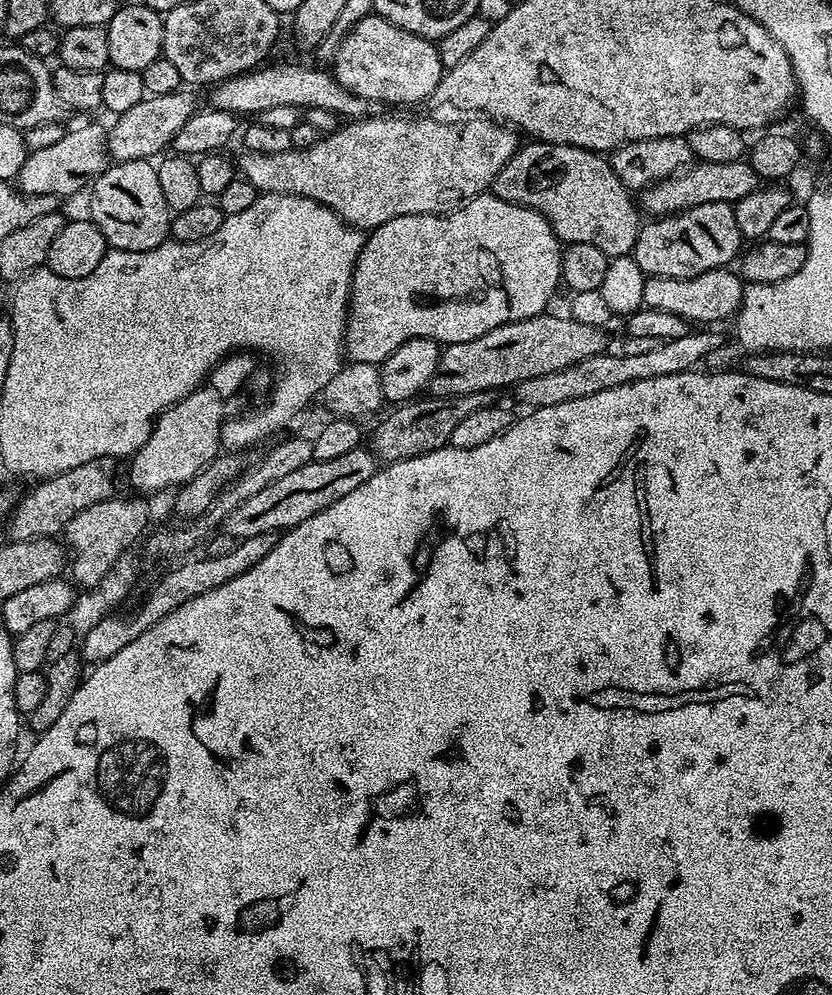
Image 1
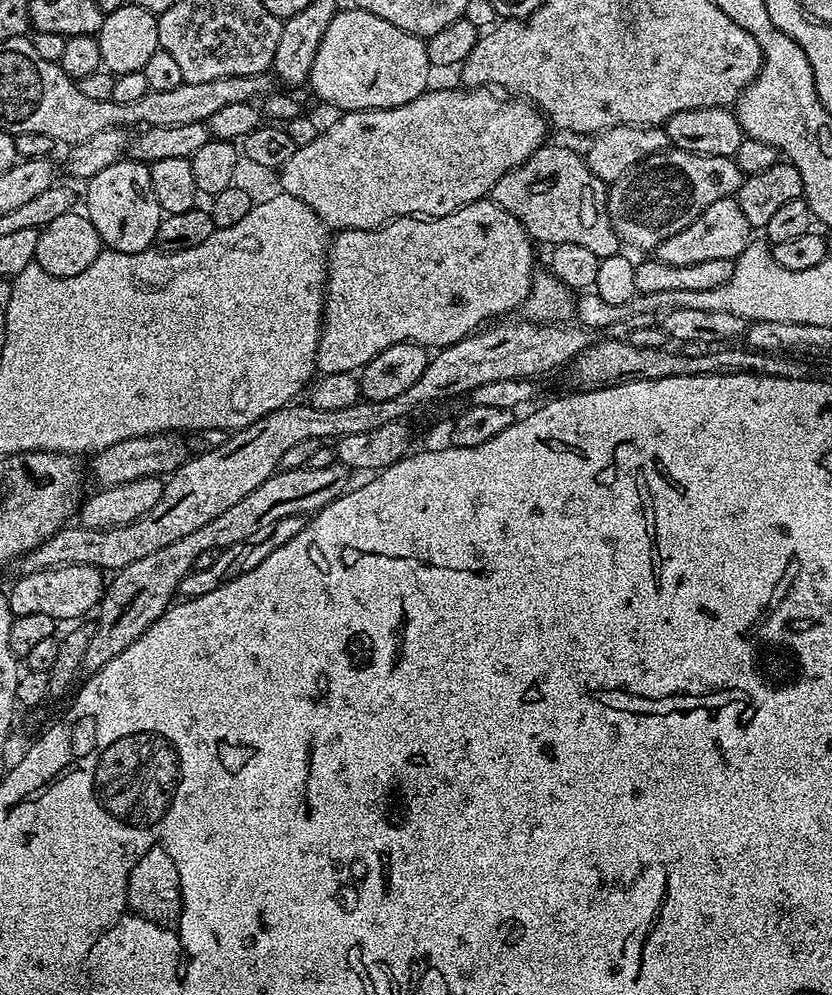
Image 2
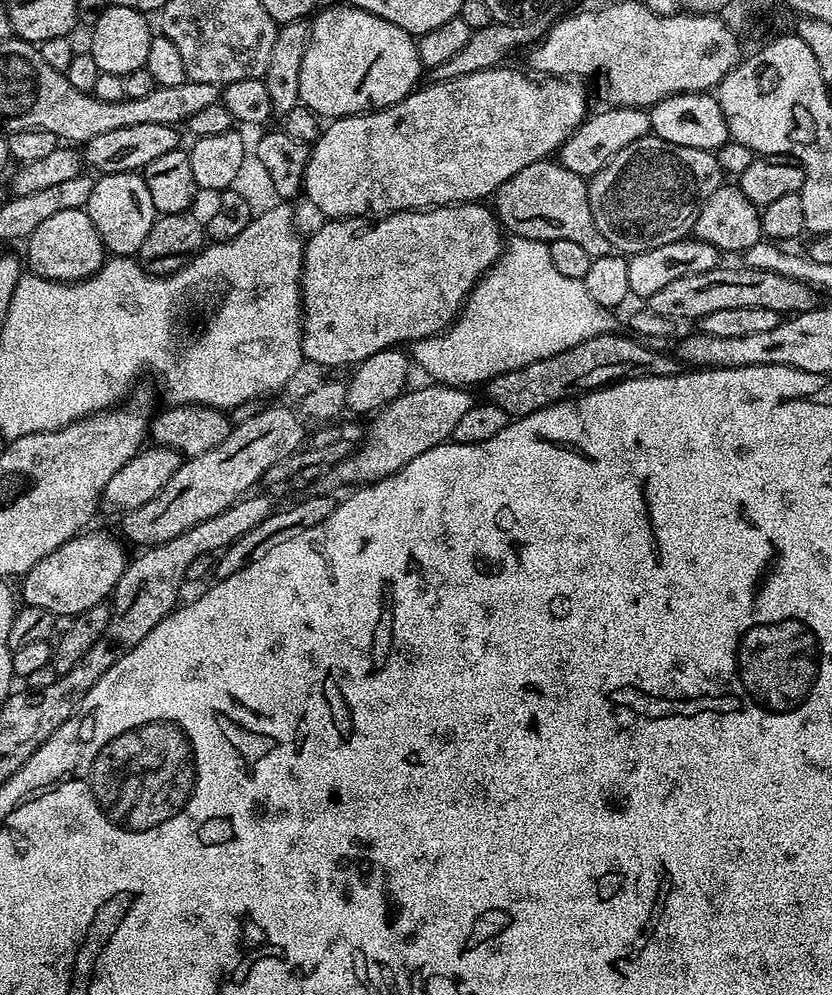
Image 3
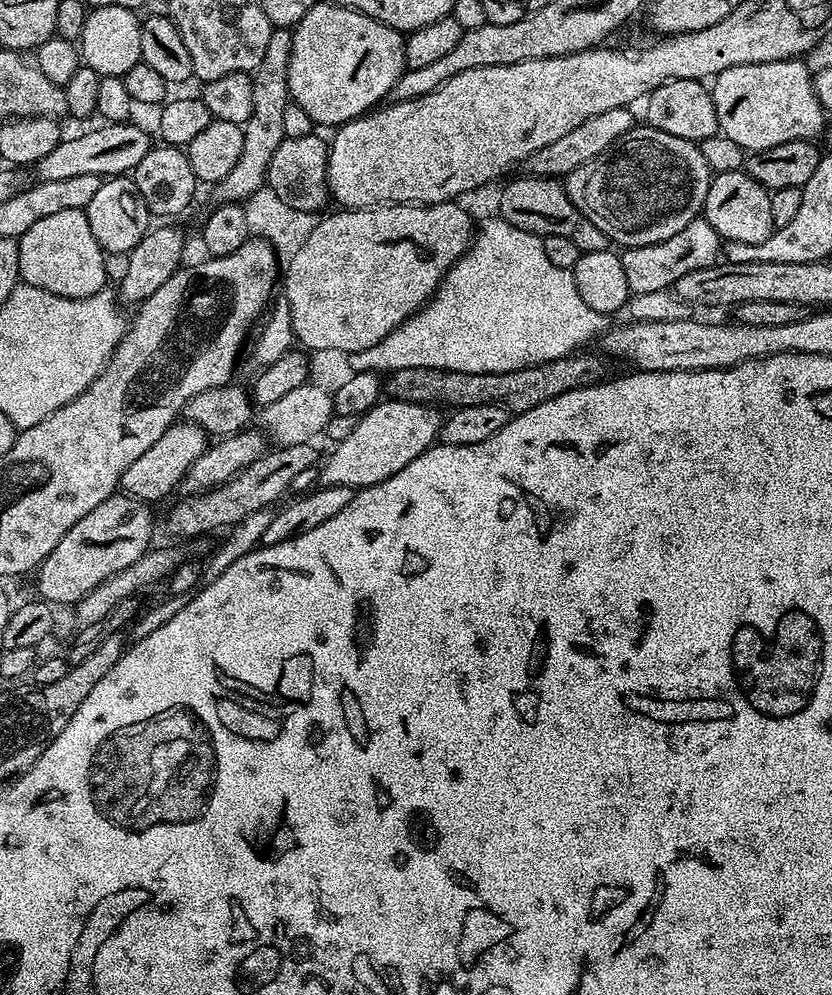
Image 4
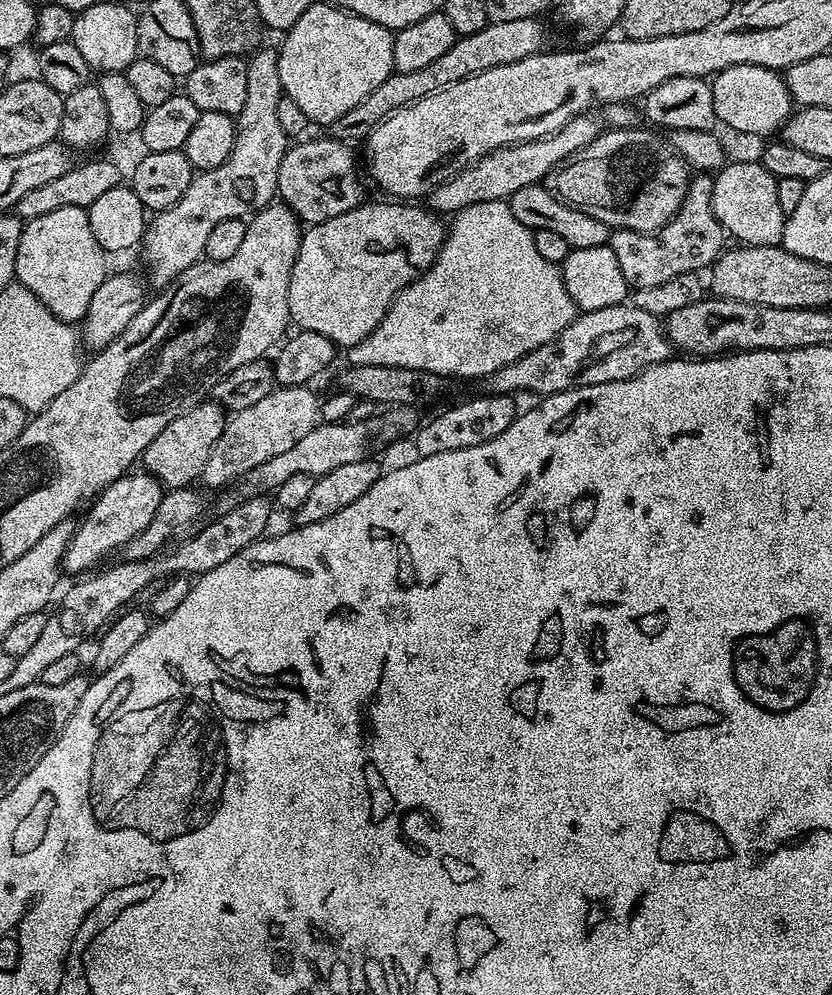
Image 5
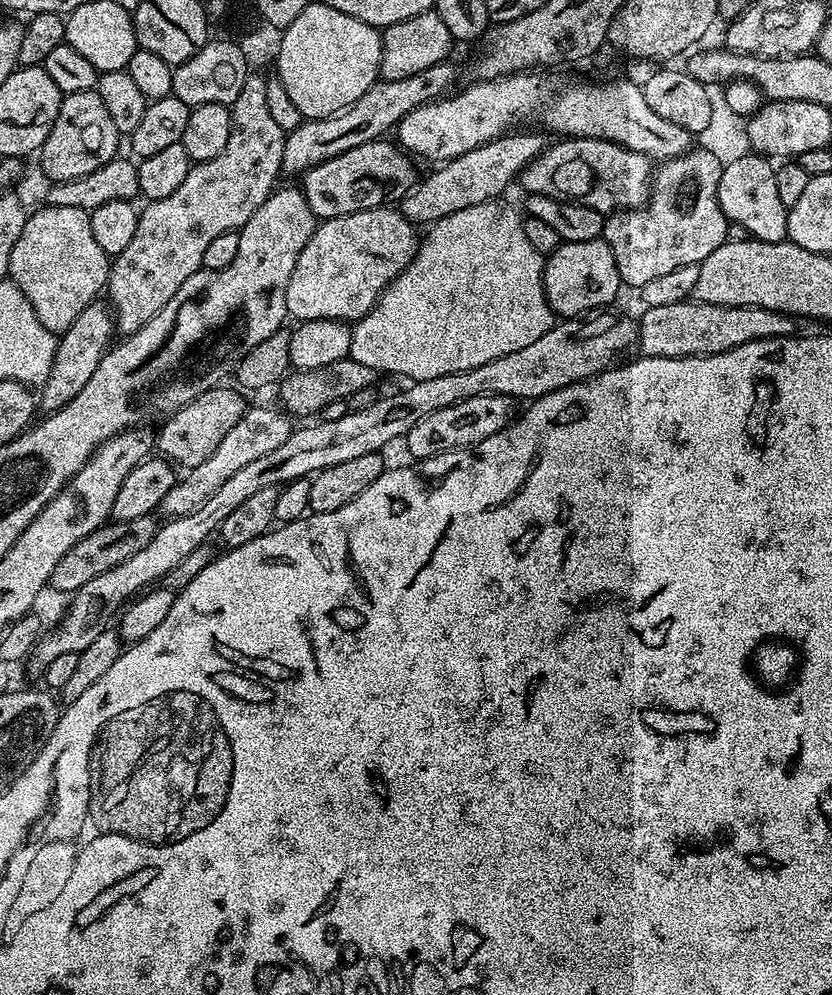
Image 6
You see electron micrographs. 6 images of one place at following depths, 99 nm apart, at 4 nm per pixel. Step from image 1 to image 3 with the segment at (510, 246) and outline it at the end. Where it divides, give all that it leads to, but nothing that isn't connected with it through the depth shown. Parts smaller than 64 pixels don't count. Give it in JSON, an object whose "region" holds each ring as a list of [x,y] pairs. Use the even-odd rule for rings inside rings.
{"region":[[[469,202],[467,204],[450,204],[443,208],[393,212],[373,220],[368,218],[332,218],[324,222],[324,225],[312,237],[307,237],[304,245],[304,269],[300,271],[300,299],[304,325],[304,333],[300,341],[305,360],[316,362],[325,370],[340,368],[343,364],[355,366],[387,348],[404,346],[404,343],[407,345],[409,342],[415,342],[427,336],[437,336],[438,333],[443,332],[459,316],[465,300],[472,292],[472,287],[480,281],[485,272],[492,268],[492,263],[500,256],[506,244],[505,237],[500,237],[502,225],[497,220],[495,211],[491,207],[483,208],[484,206],[480,202]]]}

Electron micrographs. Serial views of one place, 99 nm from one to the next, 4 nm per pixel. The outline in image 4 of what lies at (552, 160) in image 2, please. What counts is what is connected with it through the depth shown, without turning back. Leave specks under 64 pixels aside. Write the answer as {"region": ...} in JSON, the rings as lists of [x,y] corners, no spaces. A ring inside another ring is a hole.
{"region":[[[521,174],[517,180],[512,180],[504,188],[500,196],[499,215],[510,226],[518,230],[526,230],[541,238],[550,234],[559,234],[562,238],[570,238],[580,247],[581,253],[602,252],[609,247],[610,241],[594,222],[587,220],[583,214],[570,202],[568,191],[564,189],[559,179],[551,176],[529,176]]]}

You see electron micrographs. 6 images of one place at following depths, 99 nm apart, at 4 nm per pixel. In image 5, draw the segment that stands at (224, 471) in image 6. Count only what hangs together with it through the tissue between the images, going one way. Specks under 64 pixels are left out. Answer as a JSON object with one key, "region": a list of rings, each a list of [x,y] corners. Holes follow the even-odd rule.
{"region":[[[277,386],[270,394],[266,394],[266,398],[254,402],[254,406],[235,413],[225,423],[222,438],[214,442],[210,458],[206,458],[203,487],[220,488],[223,484],[234,483],[235,480],[237,483],[246,473],[254,470],[254,466],[262,466],[262,462],[270,462],[270,458],[275,458],[290,450],[290,446],[302,442],[302,438],[306,438],[306,434],[310,434],[310,430],[314,430],[321,423],[321,397],[315,396],[310,389],[312,388],[308,386]]]}

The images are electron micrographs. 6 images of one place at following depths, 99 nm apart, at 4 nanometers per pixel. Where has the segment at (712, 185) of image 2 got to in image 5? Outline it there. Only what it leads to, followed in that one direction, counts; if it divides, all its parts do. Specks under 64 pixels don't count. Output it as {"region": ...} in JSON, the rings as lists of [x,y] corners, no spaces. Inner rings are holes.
{"region":[[[640,127],[612,128],[601,131],[600,137],[590,142],[590,146],[577,152],[571,160],[556,169],[554,173],[556,195],[572,207],[598,218],[598,222],[606,222],[612,230],[629,228],[635,232],[657,232],[659,228],[665,228],[686,198],[690,169],[663,135],[647,127],[644,127],[645,129]]]}

